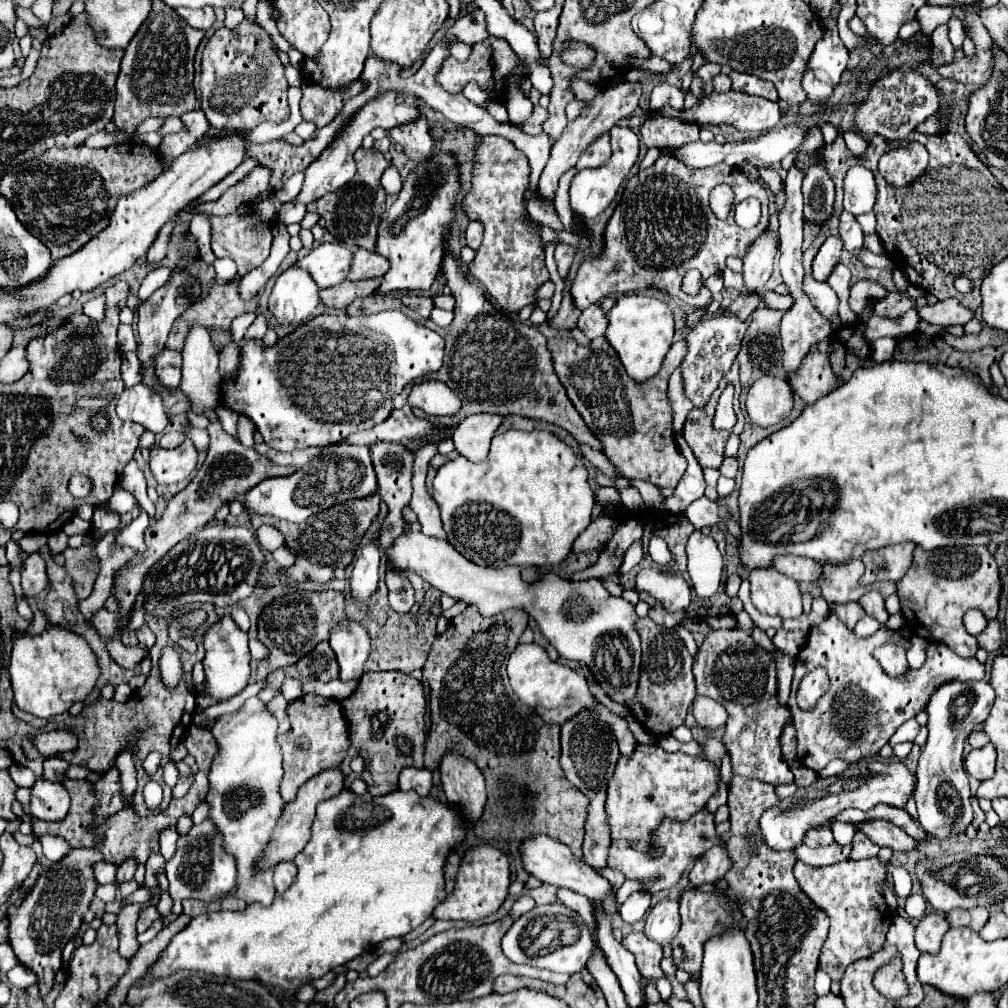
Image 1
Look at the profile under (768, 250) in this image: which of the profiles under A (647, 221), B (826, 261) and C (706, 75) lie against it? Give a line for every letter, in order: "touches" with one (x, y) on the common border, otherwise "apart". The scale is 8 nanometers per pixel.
A: touches (753, 240)
B: apart
C: apart

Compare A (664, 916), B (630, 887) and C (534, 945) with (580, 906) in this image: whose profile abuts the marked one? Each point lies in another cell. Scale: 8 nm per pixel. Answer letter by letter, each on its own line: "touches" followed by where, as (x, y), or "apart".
A: apart
B: apart
C: touches (579, 915)

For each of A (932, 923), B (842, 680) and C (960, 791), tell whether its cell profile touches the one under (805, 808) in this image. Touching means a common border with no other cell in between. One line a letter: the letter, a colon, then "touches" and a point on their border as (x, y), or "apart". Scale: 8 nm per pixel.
A: apart
B: touches (862, 761)
C: touches (914, 785)

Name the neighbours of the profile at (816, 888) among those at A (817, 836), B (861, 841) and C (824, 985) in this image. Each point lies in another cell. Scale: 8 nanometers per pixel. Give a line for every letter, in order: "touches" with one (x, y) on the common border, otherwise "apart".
A: apart
B: touches (863, 858)
C: touches (826, 973)

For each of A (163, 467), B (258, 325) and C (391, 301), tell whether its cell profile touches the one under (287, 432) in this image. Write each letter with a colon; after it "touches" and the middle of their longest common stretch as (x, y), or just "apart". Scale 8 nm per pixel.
A: apart
B: touches (251, 340)
C: touches (382, 311)

